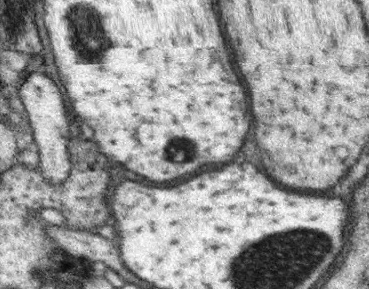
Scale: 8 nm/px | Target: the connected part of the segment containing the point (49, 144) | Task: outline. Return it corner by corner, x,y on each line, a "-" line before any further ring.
32,72
20,89
19,94
28,113
35,137
33,146
41,153
39,169
44,172
44,176
48,180
52,180
54,184
61,184
61,181
68,175
70,167
70,158
66,150
69,140
68,119
66,119
66,107
62,103
62,93
52,82
52,77
48,77
43,72

